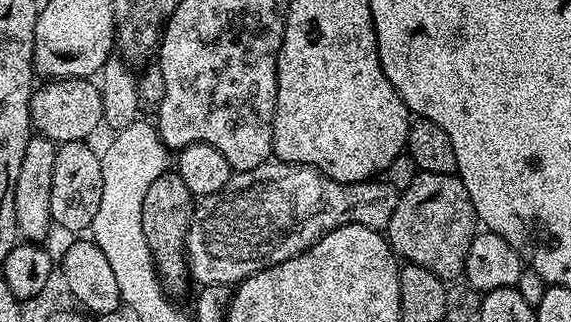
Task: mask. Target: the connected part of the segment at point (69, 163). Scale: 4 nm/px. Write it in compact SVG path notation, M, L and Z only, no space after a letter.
M78 140L60 144L53 162L53 190L49 190L49 210L52 221L71 234L88 231L101 203L102 180L100 153L90 148L90 143Z

